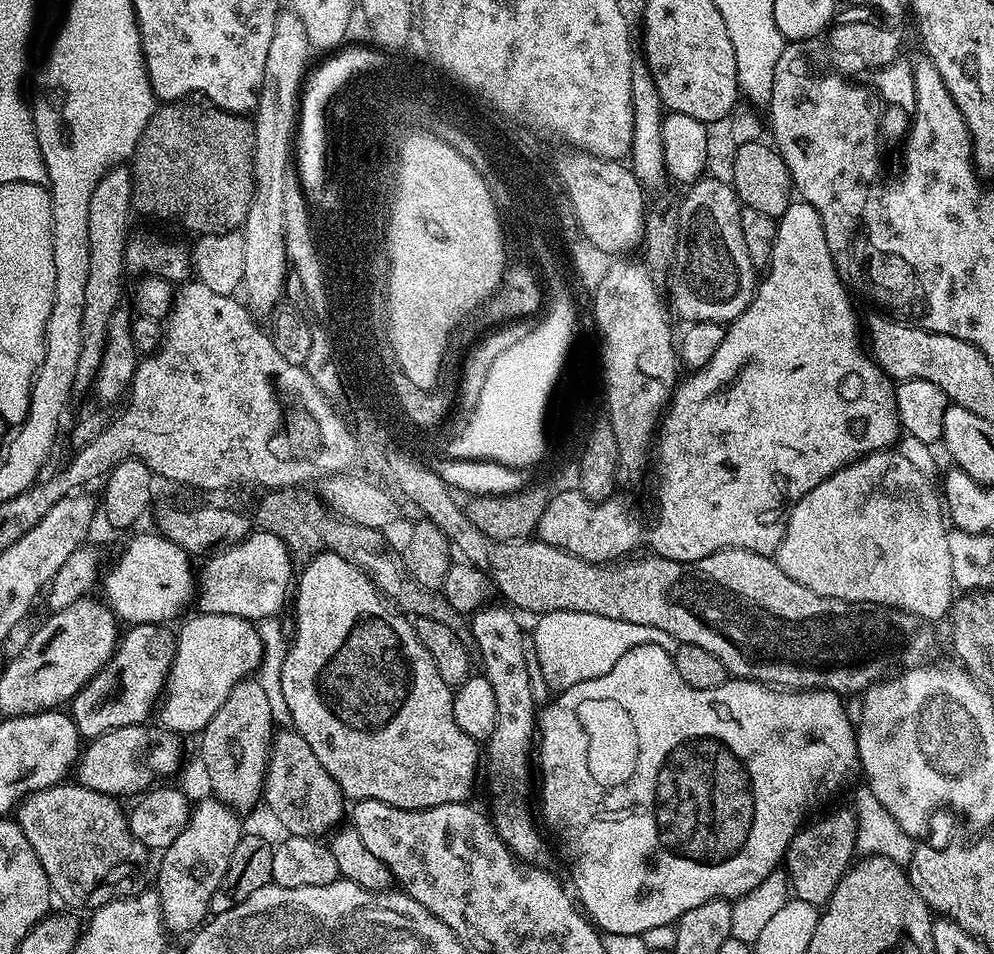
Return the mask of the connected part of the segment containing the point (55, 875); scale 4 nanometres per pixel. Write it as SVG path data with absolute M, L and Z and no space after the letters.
M61 782L30 793L16 805L15 822L34 846L52 895L64 903L61 905L72 910L95 910L114 898L141 891L144 863L150 852L130 832L120 804L117 797L95 792L78 782Z

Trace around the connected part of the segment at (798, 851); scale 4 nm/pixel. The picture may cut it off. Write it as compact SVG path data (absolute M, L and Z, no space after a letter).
M851 807L840 808L821 820L805 823L790 842L782 861L795 899L817 906L828 903L838 882L853 863L856 851L856 813Z

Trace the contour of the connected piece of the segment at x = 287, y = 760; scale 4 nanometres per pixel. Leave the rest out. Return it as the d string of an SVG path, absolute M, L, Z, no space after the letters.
M288 726L273 735L262 800L265 805L268 803L273 818L285 828L288 836L323 837L331 833L343 821L340 819L346 816L346 797L338 782L334 782L326 766L318 762L306 738Z

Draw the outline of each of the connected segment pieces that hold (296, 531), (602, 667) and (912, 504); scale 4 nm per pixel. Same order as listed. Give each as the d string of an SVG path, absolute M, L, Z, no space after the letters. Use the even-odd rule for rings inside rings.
M293 486L265 491L264 497L256 504L256 520L260 523L257 525L263 531L282 538L293 561L303 561L321 550L346 558L346 562L361 568L367 574L377 592L389 605L400 610L416 608L414 610L416 616L434 618L434 622L450 626L450 630L458 634L462 646L466 646L466 654L470 654L473 662L479 661L480 655L474 642L472 625L466 619L465 613L454 610L454 606L450 606L450 602L446 602L446 598L439 591L423 588L421 584L414 582L414 578L410 578L406 570L403 555L399 551L392 552L381 529L367 528L337 516L315 491L307 492L308 490L304 486Z
M562 610L546 612L539 617L536 629L530 632L530 648L534 653L534 664L538 676L545 680L552 690L563 690L578 682L586 682L606 674L634 646L653 644L662 650L675 653L678 641L662 630L650 626L638 626L634 622L622 622L614 618L602 618L589 612ZM537 664L537 665L536 665ZM540 667L540 672L539 668Z
M898 450L869 452L840 468L826 482L814 486L791 512L780 547L774 553L777 566L802 582L806 590L826 598L849 600L855 604L881 604L920 617L925 622L949 615L954 599L950 562L949 525L941 497L932 489L933 481L902 458Z

